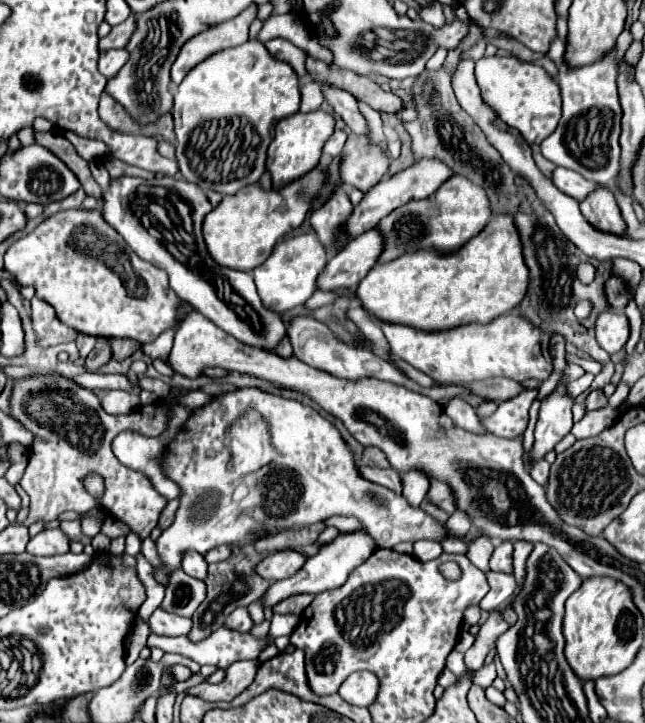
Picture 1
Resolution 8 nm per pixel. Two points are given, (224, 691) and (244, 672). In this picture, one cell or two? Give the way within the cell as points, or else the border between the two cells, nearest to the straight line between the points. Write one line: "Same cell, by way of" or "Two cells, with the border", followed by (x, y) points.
Same cell, by way of (234, 683)

